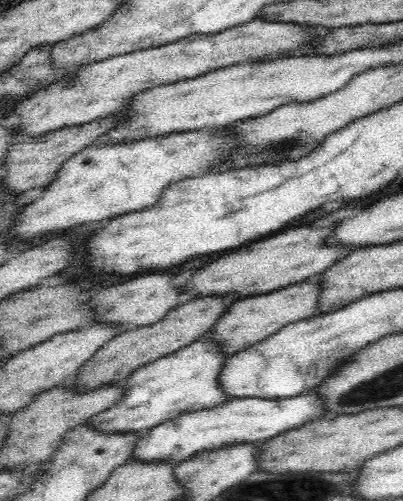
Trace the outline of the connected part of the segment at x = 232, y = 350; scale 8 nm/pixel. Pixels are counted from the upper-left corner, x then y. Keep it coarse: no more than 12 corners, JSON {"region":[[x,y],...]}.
{"region":[[318,276],[241,297],[204,338],[228,355],[318,316]]}

